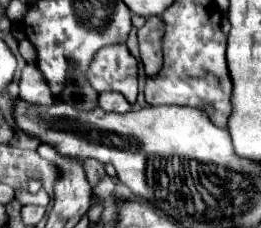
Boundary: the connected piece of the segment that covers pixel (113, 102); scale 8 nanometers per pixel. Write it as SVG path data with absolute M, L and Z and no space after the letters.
M105 92L97 98L99 106L107 112L119 112L119 114L125 114L131 110L131 104L125 100L123 94L117 94L117 92Z

